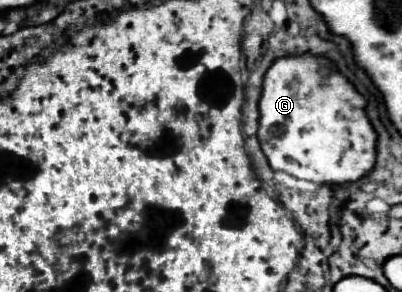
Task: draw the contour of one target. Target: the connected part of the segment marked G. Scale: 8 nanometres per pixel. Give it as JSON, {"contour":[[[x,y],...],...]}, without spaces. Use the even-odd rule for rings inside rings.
{"contour":[[[304,52],[302,56],[282,56],[278,60],[272,62],[272,66],[266,70],[264,74],[264,82],[262,82],[262,96],[260,96],[260,104],[258,104],[258,110],[260,110],[260,130],[258,130],[258,140],[260,140],[260,146],[262,146],[262,152],[266,154],[272,170],[280,170],[280,172],[286,172],[294,178],[300,178],[300,180],[312,180],[316,184],[346,184],[346,182],[356,182],[360,180],[366,172],[372,170],[374,162],[376,162],[376,142],[378,142],[378,134],[372,126],[372,122],[368,120],[366,116],[366,98],[356,90],[354,84],[350,84],[340,72],[338,68],[334,66],[332,60],[328,60],[326,56],[310,56],[310,52]]]}

